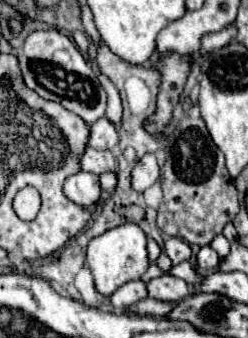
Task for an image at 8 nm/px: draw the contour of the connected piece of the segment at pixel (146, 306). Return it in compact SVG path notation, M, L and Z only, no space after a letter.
M141 299L139 303L133 305L133 311L127 311L127 313L165 317L173 307L175 307L175 303L161 303L161 301L155 301L155 299Z

